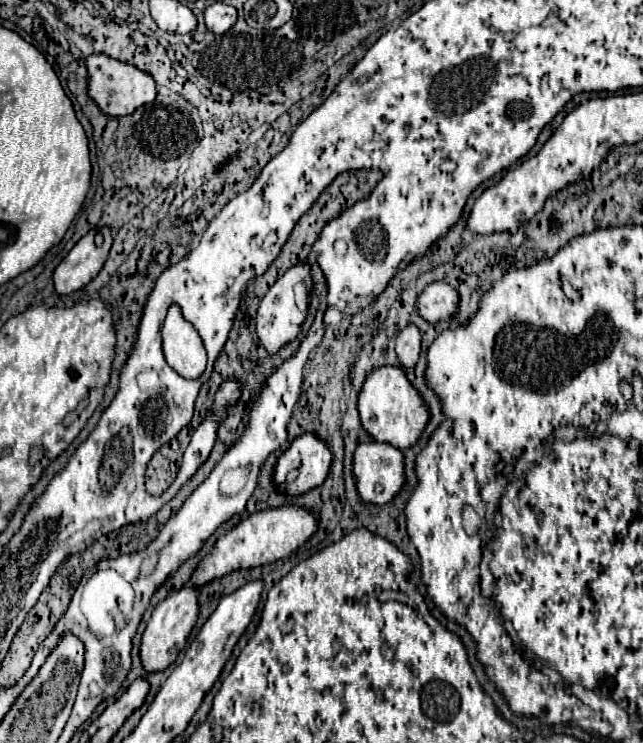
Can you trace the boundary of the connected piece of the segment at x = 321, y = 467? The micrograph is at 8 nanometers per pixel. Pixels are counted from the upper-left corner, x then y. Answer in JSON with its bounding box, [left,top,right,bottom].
[273,435,331,495]

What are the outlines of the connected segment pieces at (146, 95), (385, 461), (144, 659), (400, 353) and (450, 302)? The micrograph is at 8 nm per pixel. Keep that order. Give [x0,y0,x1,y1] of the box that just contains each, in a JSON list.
[[85,55,157,117],[353,441,405,505],[139,587,199,673],[395,325,421,367],[417,281,459,323]]

